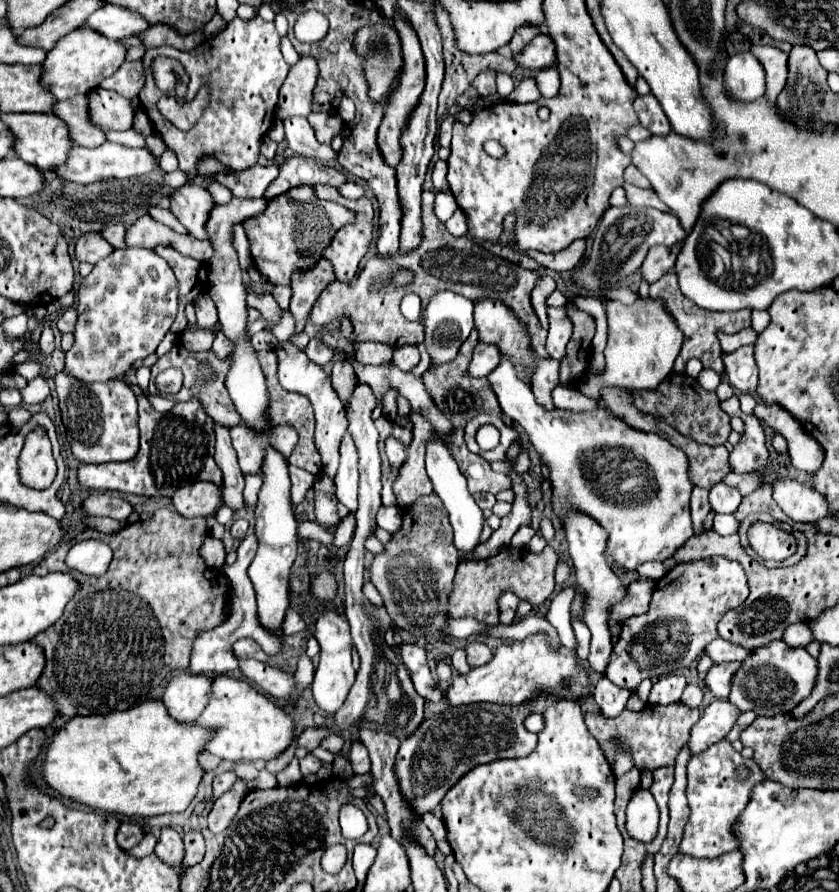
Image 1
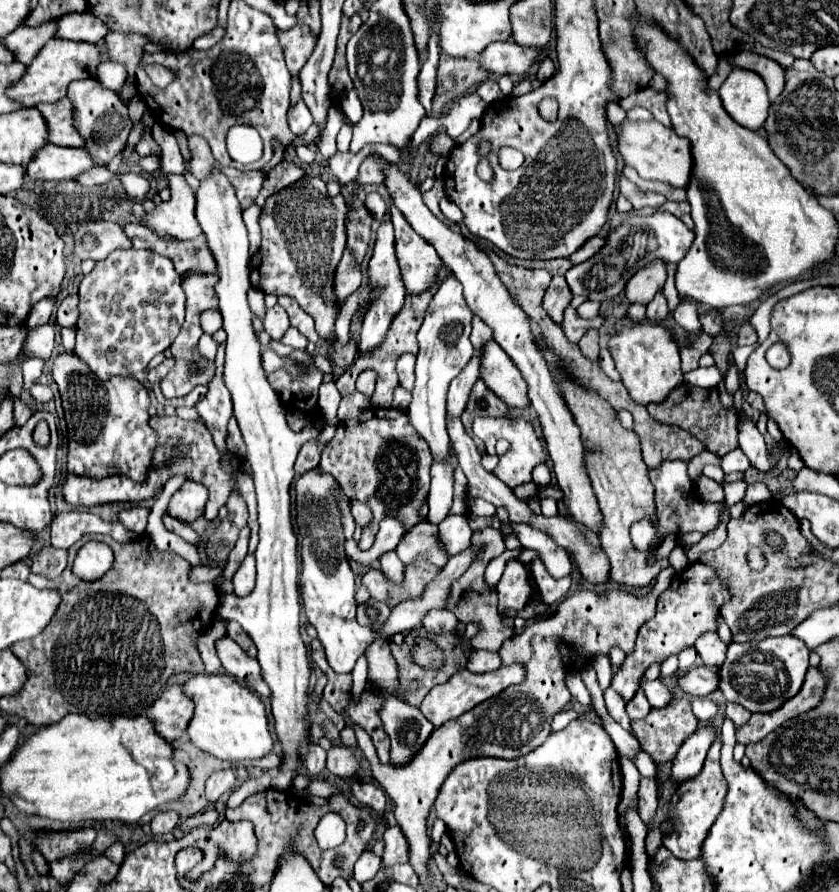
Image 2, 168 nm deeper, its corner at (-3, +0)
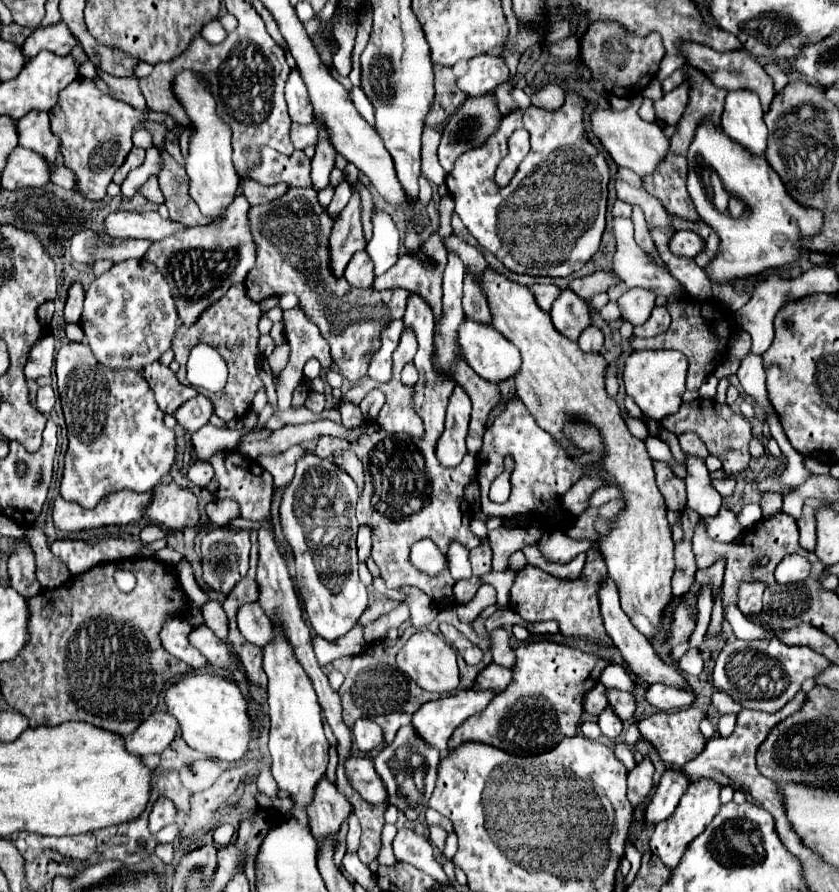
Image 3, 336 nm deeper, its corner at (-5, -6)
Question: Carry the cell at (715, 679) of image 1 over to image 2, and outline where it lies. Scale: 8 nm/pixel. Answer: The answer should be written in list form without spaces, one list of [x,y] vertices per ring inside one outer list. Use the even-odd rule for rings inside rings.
[[[701,665],[701,667],[689,669],[687,673],[683,673],[683,675],[677,679],[677,685],[679,685],[681,691],[685,691],[687,695],[703,697],[703,695],[709,695],[711,691],[717,689],[717,685],[719,685],[719,675],[717,675],[715,671],[711,671],[709,667]]]

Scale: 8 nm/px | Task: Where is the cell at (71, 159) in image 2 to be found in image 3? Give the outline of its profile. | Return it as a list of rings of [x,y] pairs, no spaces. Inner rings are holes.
[[[15,147],[9,155],[7,167],[1,171],[3,189],[25,189],[25,187],[45,187],[51,183],[51,163],[41,159],[35,151],[25,147]]]

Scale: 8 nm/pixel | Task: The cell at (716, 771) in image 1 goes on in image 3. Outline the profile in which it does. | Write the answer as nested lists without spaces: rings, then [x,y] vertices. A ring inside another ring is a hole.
[[[695,779],[691,781],[691,785],[687,787],[685,795],[681,797],[675,813],[657,823],[655,825],[655,833],[651,837],[651,851],[655,855],[659,855],[659,859],[669,865],[671,869],[677,867],[677,863],[681,861],[681,857],[685,855],[685,849],[689,847],[689,843],[701,835],[701,831],[705,831],[705,827],[713,821],[713,817],[717,815],[719,807],[721,807],[721,801],[719,801],[719,791],[721,791],[721,785],[715,781],[715,779]]]

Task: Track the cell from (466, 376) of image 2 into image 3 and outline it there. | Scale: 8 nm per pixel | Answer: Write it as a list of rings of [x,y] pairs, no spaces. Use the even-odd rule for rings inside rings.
[[[457,385],[453,389],[453,399],[449,399],[445,431],[437,441],[437,459],[443,467],[457,467],[465,457],[465,435],[469,427],[469,415],[471,401],[465,395],[465,391],[461,391],[461,387]]]

